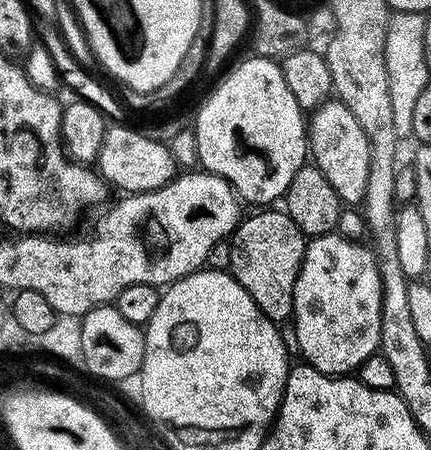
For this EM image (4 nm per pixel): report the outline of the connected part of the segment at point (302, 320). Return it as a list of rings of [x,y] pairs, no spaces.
[[[338,231],[309,238],[306,242],[306,253],[302,256],[302,266],[298,269],[298,278],[294,284],[292,326],[294,325],[294,333],[298,336],[301,360],[330,377],[353,374],[380,349],[384,281],[378,275],[378,261],[374,258],[373,251],[365,249],[360,242],[362,241],[343,236]]]

